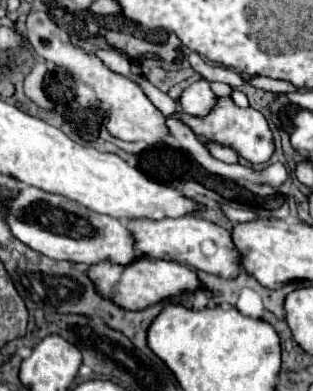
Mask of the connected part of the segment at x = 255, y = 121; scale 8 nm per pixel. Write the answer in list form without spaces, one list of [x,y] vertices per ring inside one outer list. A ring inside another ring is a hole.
[[[219,98],[219,102],[213,106],[213,110],[203,118],[191,116],[191,114],[185,114],[185,112],[173,112],[173,118],[183,122],[185,126],[189,126],[201,142],[213,142],[213,144],[219,144],[219,146],[233,148],[249,164],[265,164],[271,158],[271,154],[275,152],[273,134],[271,134],[271,128],[267,124],[265,116],[255,108],[235,106],[231,98]]]

